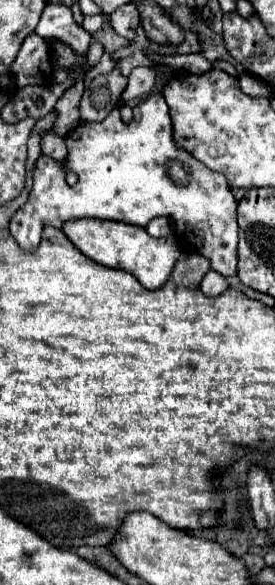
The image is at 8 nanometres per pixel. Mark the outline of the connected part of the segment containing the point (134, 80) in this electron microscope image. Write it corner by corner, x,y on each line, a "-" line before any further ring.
135,67
129,75
129,83
125,91
121,93
121,99
127,103
129,99
147,95
151,93
153,85
155,85
155,71
151,67

